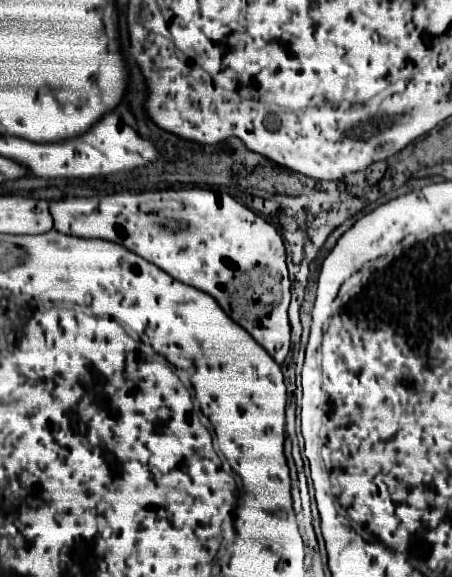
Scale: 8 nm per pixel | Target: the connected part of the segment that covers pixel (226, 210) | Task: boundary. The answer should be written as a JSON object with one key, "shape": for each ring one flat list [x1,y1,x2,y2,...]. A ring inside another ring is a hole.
{"shape":[[187,186,186,188,167,188,158,190,146,190,139,193,133,193,129,191,115,192,105,195,91,196,91,198,61,198,61,200,53,200,49,202,49,212,53,216,53,222,55,222,55,230,61,232,61,234,69,234,69,236,77,236,77,238,101,238,101,240,109,240,109,242,115,242,115,244,121,244,125,246,127,250,135,252,137,256,145,258,147,262,159,266,161,270,165,270,169,276,173,276,175,280,183,282,183,284,189,284,201,292,207,292,209,296,213,296,217,300,217,304,221,304,221,308,225,310,225,314,235,320,241,328,245,328,269,354,271,358,281,364,287,354,289,354,289,348,291,348,291,342,289,342,289,332,291,332,291,326,289,326,289,318,287,318,287,308,289,308,289,302,291,302,291,280,289,280,289,272,287,272,287,264,285,264,285,246,283,246,283,238,279,236,279,232,275,230,275,226,267,219,261,218,261,216,253,210,249,209,235,197,231,196,226,191,222,194,215,194,215,192,207,187,200,186],[251,266,253,270,273,270,273,278,277,278,277,302,265,302,265,298,257,298,257,302,251,298,249,294,249,276,251,276]]}

